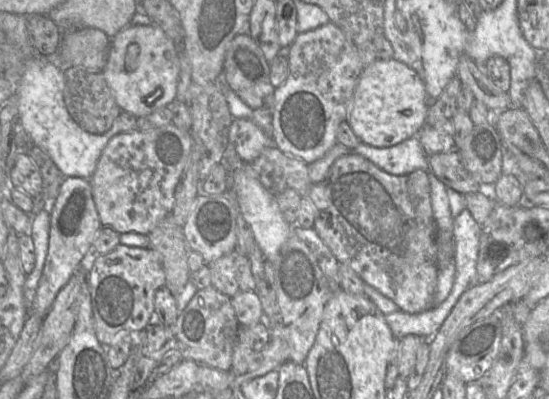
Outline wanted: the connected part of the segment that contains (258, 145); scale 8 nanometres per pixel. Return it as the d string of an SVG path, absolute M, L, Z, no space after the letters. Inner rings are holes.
M247 118L233 119L229 130L229 142L234 144L244 163L251 163L266 147L274 145L272 136Z

